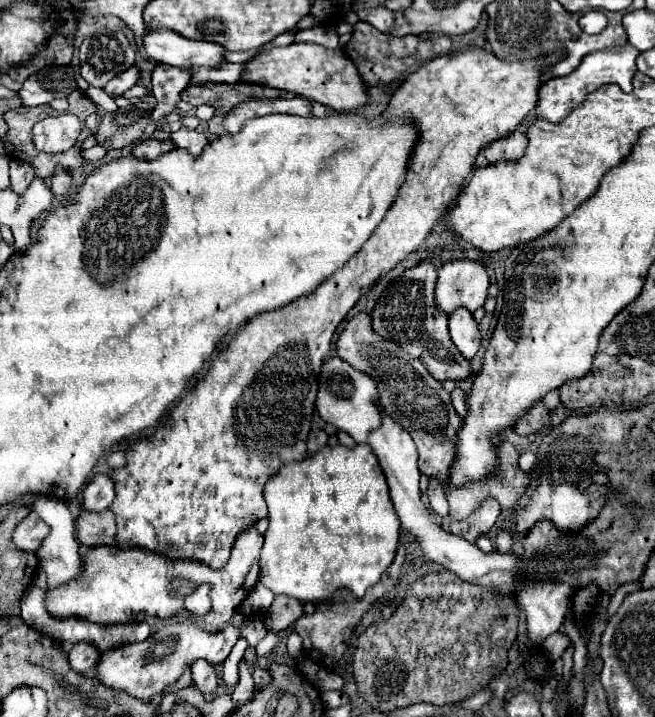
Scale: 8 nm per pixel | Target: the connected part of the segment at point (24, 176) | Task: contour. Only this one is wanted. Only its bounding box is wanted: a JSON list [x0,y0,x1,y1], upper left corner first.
[9,159,35,195]

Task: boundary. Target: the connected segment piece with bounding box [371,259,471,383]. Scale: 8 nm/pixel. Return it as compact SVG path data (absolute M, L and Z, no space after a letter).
M423 259L415 267L407 269L399 279L391 281L387 289L381 293L371 319L373 319L373 331L383 337L391 339L393 343L399 343L403 351L417 357L427 371L437 381L459 381L471 375L469 361L457 351L449 337L447 329L447 315L443 311L435 311L435 281L437 281L437 267L433 259Z

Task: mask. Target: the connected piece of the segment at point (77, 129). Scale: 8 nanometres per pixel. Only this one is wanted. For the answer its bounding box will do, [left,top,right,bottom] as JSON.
[33,113,83,151]

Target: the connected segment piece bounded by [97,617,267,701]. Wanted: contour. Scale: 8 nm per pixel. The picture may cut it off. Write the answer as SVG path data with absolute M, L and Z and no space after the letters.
M263 617L247 619L241 627L229 625L217 633L203 631L201 627L191 623L175 623L165 627L163 631L153 633L141 643L129 643L115 651L107 651L107 655L101 655L97 665L97 679L113 689L127 691L131 697L149 701L151 697L159 695L167 685L175 683L183 675L183 671L189 665L193 665L193 661L207 659L211 665L219 665L227 659L231 645L235 645L239 637L247 639L249 645L257 645L259 639L263 639L265 635L267 635L267 627L263 623Z

